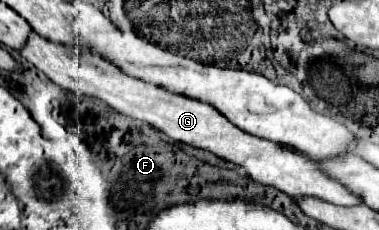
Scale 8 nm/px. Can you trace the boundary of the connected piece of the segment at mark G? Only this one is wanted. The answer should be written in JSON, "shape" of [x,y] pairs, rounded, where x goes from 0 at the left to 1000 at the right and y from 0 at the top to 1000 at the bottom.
{"shape":[[[84,148],[69,209],[53,217],[53,235],[79,261],[100,304],[111,304],[137,357],[153,374],[201,400],[206,417],[248,417],[274,435],[285,461],[296,461],[311,487],[354,487],[359,522],[391,530],[406,557],[427,565],[464,617],[491,617],[501,635],[522,635],[538,652],[554,652],[559,670],[623,704],[644,722],[660,757],[665,783],[734,817],[765,852],[786,843],[813,843],[813,852],[839,852],[860,878],[892,887],[892,896],[934,896],[950,887],[955,870],[934,843],[923,843],[902,800],[876,783],[865,757],[855,757],[839,722],[823,704],[807,704],[802,687],[786,687],[781,670],[749,652],[744,635],[707,617],[697,600],[665,591],[628,548],[607,539],[602,513],[591,513],[570,470],[554,452],[507,435],[496,417],[454,409],[422,374],[359,348],[317,313],[301,278],[285,261],[237,235],[222,209],[190,209],[169,191],[142,191],[132,174],[106,165],[100,148]]]}

